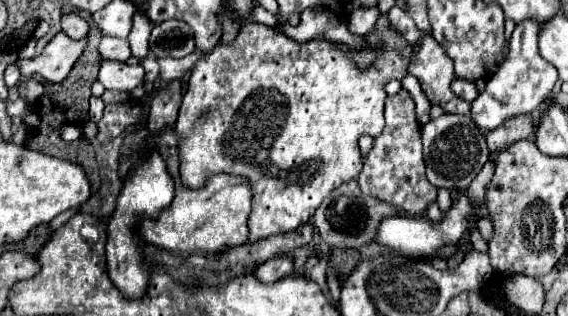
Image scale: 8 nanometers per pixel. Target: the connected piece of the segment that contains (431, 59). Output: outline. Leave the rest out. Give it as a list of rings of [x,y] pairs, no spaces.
[[[431,36],[415,44],[415,56],[411,56],[409,74],[419,80],[431,104],[441,106],[449,114],[469,114],[471,104],[457,98],[451,90],[451,82],[455,78],[451,58]]]

